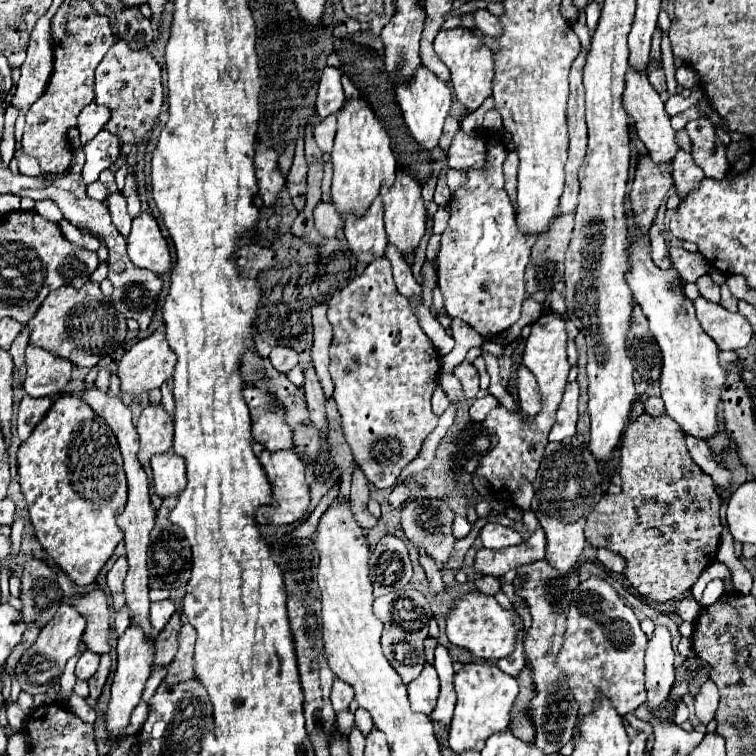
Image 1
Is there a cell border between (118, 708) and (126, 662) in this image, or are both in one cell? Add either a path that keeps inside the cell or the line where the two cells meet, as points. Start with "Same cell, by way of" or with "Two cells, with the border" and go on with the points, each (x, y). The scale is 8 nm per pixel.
Same cell, by way of (122, 685)

